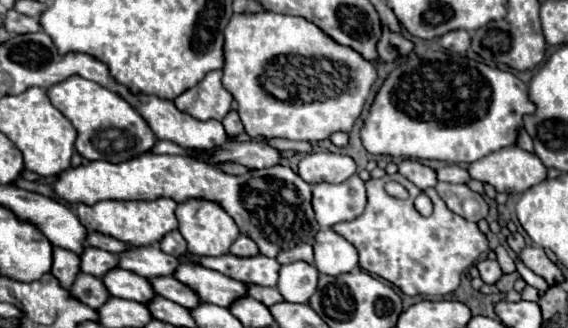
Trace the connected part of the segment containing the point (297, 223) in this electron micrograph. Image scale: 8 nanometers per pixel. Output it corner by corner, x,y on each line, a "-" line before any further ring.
149,152
119,164
93,160
77,168
71,166
61,172
51,186
67,204
83,202
89,206
99,200
157,200
165,196
175,202
185,202
201,196
219,202
235,220
239,230
259,246
261,254
271,258
303,242
313,244
313,238
319,232
319,224
311,208
311,186
283,164
263,170
249,170
243,176
231,176
189,156
159,156

